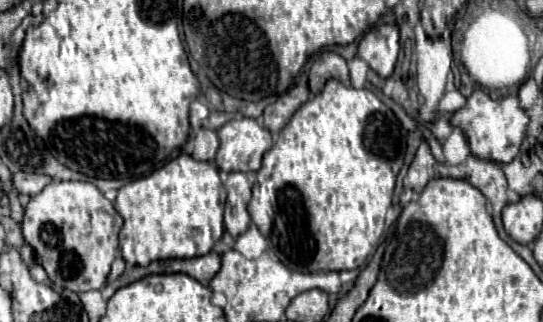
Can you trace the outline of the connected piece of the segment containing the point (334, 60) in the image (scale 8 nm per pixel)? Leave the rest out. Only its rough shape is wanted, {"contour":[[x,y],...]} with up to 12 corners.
{"contour":[[322,51],[310,67],[310,91],[318,95],[328,79],[350,85],[346,61]]}

